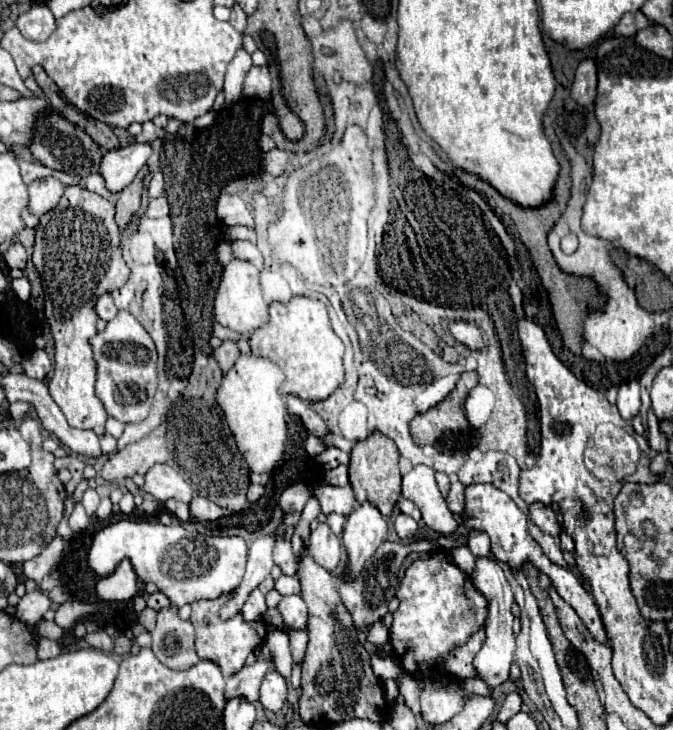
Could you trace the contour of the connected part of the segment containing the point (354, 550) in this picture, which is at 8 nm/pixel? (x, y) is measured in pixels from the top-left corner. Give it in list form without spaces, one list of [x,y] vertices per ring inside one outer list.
[[[370,503],[358,505],[348,515],[342,535],[342,543],[346,551],[342,579],[356,579],[356,575],[360,575],[364,563],[372,559],[372,555],[384,541],[386,533],[388,533],[386,519]]]

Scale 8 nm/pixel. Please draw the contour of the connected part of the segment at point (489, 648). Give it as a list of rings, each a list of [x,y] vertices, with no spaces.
[[[492,557],[476,559],[476,569],[472,573],[472,581],[474,581],[474,587],[490,601],[490,609],[488,609],[488,617],[486,617],[486,641],[484,641],[480,653],[474,657],[474,667],[478,673],[478,679],[482,679],[490,689],[494,689],[494,687],[502,685],[504,681],[508,681],[508,677],[510,677],[510,665],[512,665],[512,655],[514,655],[514,647],[516,647],[514,633],[512,633],[514,617],[510,613],[514,595],[504,577],[500,563]]]

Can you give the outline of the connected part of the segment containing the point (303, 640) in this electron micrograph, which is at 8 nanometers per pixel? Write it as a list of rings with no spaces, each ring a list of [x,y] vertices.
[[[292,631],[290,633],[290,651],[292,651],[292,659],[296,665],[304,663],[304,651],[306,651],[306,643],[308,643],[308,633],[306,631]]]

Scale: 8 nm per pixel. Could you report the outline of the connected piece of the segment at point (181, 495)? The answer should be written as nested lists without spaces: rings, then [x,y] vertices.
[[[158,463],[146,473],[144,491],[154,495],[162,503],[168,499],[190,503],[194,499],[192,487],[166,463]]]

